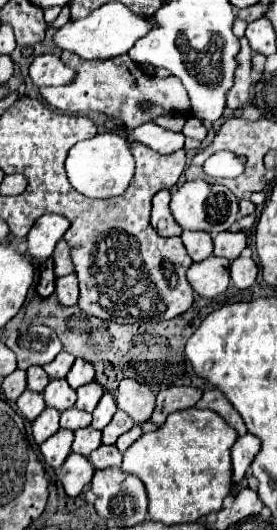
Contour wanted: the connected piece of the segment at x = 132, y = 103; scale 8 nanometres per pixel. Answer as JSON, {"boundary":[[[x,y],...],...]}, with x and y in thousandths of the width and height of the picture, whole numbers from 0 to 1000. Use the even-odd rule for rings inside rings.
{"boundary":[[[227,98],[220,113],[271,132],[271,147],[264,155],[235,158],[235,162],[206,162],[206,166],[148,166],[148,181],[199,204],[249,211],[249,215],[292,215],[314,208],[343,208],[365,211],[379,219],[394,219],[401,226],[437,230],[458,245],[480,245],[523,230],[552,230],[574,219],[603,219],[603,215],[653,215],[653,219],[682,219],[690,215],[690,192],[682,192],[682,177],[668,174],[653,151],[639,151],[639,143],[610,143],[610,147],[560,147],[531,136],[516,136],[516,128],[487,117],[466,113],[458,102],[394,109],[394,113],[292,113],[285,106],[264,106],[264,98]],[[509,189],[538,189],[560,204],[516,211],[509,204],[495,204],[495,196]]]}

